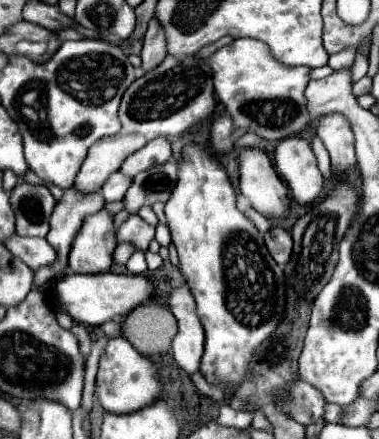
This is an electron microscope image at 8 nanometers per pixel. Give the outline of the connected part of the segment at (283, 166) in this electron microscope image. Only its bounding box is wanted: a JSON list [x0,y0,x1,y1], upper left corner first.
[275,137,323,205]

